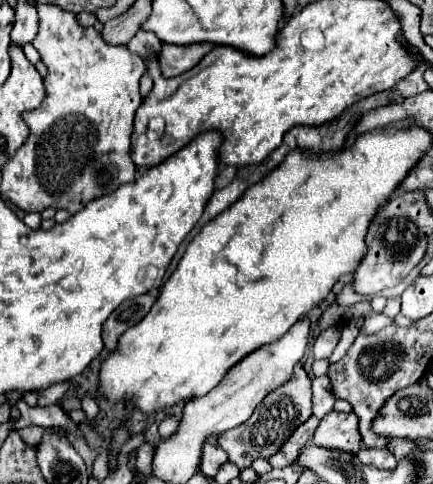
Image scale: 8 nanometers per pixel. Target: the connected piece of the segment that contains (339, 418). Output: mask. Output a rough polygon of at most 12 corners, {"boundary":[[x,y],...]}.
{"boundary":[[327,413],[311,443],[357,453],[355,413]]}

